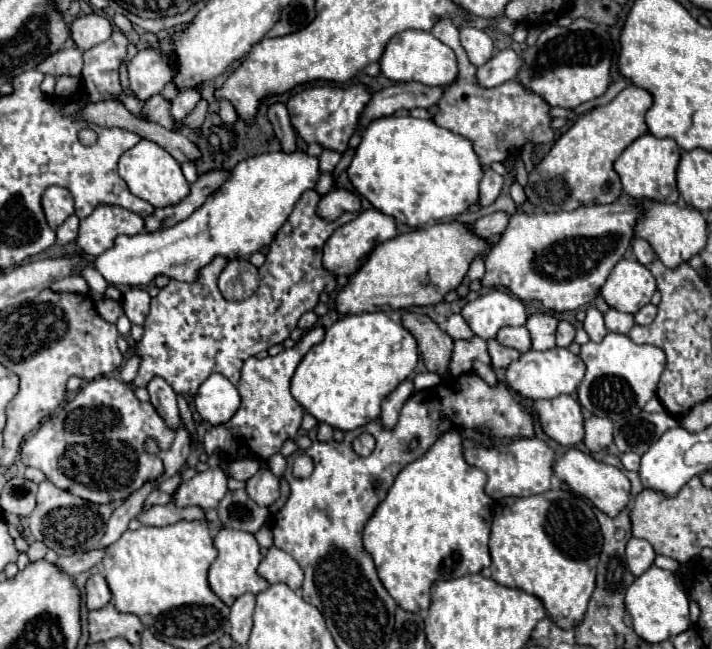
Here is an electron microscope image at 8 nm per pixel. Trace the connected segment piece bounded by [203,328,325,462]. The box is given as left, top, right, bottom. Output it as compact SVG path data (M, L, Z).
M311 328L309 332L303 334L303 338L293 348L283 350L277 356L267 356L263 360L253 356L245 360L243 370L241 370L241 380L237 384L237 390L241 394L241 406L229 422L211 426L207 430L203 438L203 448L209 456L217 454L227 462L241 460L241 458L253 458L253 460L265 462L281 450L285 440L297 436L305 410L293 398L289 384L291 384L297 364L303 360L303 356L307 354L311 346L323 340L323 334L325 334L323 328Z

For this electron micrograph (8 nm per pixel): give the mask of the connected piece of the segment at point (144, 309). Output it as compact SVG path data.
M129 288L123 294L123 310L131 324L143 324L149 314L149 302L151 296L143 288Z

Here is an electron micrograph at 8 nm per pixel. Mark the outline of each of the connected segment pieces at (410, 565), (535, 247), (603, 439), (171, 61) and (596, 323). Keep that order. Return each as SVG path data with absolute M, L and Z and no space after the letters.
M457 430L445 432L425 456L407 464L395 478L385 500L375 508L363 528L365 550L373 556L375 568L387 592L407 612L429 608L429 588L435 580L459 578L481 572L491 564L489 532L491 532L491 498L485 494L485 472L465 464L463 438Z
M613 202L607 206L581 206L573 212L515 212L509 220L507 230L501 240L491 248L485 258L485 276L481 282L485 286L503 284L521 300L539 300L547 310L565 312L577 310L589 304L605 284L613 266L623 258L625 250L635 238L635 222L643 216L639 204L621 204Z
M593 416L585 420L585 446L589 452L599 452L613 442L613 422L609 418Z
M145 48L129 64L129 86L139 100L159 94L177 72L177 54L165 54L159 48Z
M595 306L587 308L587 318L585 318L585 322L583 322L583 328L585 328L585 332L589 334L589 338L591 338L593 342L601 342L601 340L609 334L609 330L605 328L603 314L601 314Z

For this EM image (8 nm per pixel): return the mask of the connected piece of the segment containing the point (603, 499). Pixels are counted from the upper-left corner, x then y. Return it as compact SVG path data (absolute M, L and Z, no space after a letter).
M579 448L565 450L565 454L553 462L553 474L559 480L567 482L571 486L571 490L575 490L577 494L589 498L601 512L605 512L609 516L617 516L631 500L631 494L629 494L631 484L629 484L627 476L619 468L599 462L589 452L583 452Z

